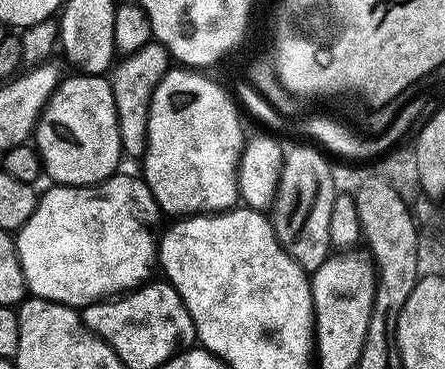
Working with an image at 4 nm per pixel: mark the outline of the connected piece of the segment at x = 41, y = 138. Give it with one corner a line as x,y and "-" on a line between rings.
74,76
78,78
70,78
67,80
59,81
58,89
55,90
53,96
46,102
41,114
38,116
38,123
34,127
32,135
33,145
38,151
38,156
42,164
45,177
50,177
51,183
59,186
94,186
97,182
102,182
111,174
115,173
117,164
124,157
122,148
122,141
120,140
120,132
118,131
118,109
114,103
114,88
113,85
105,77
102,76

